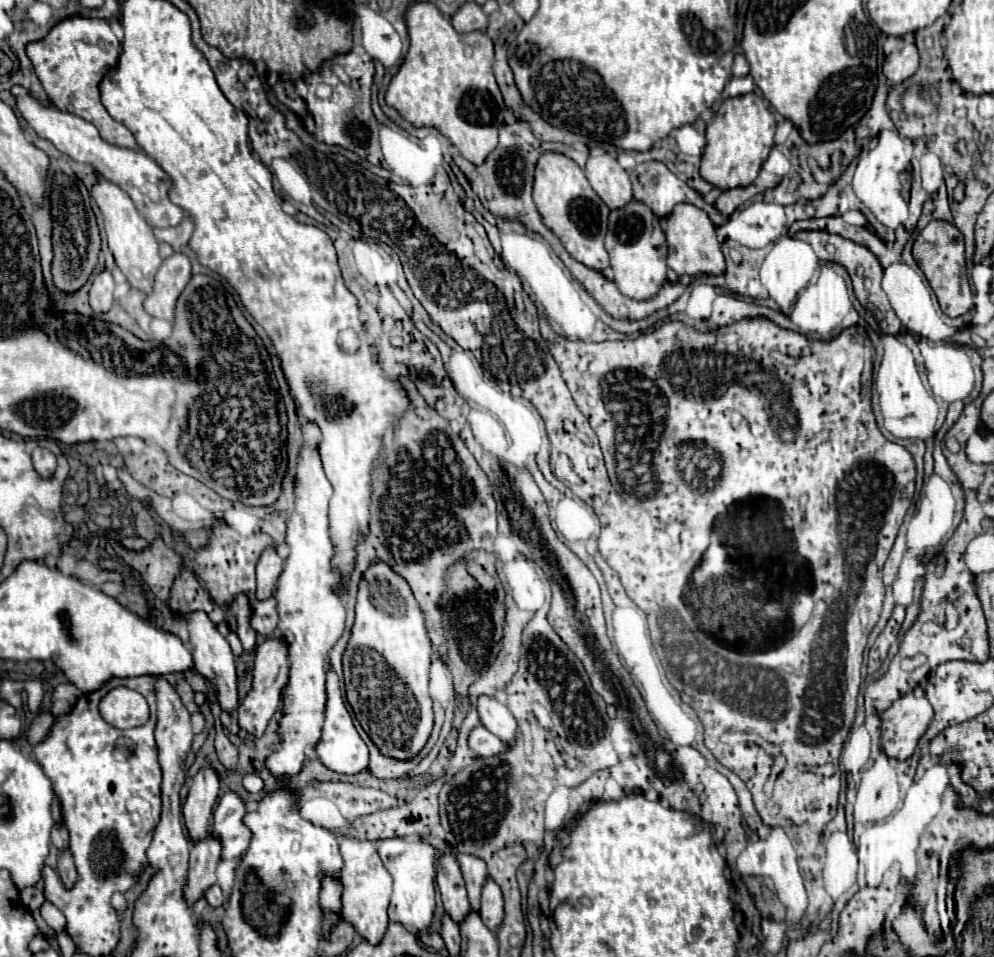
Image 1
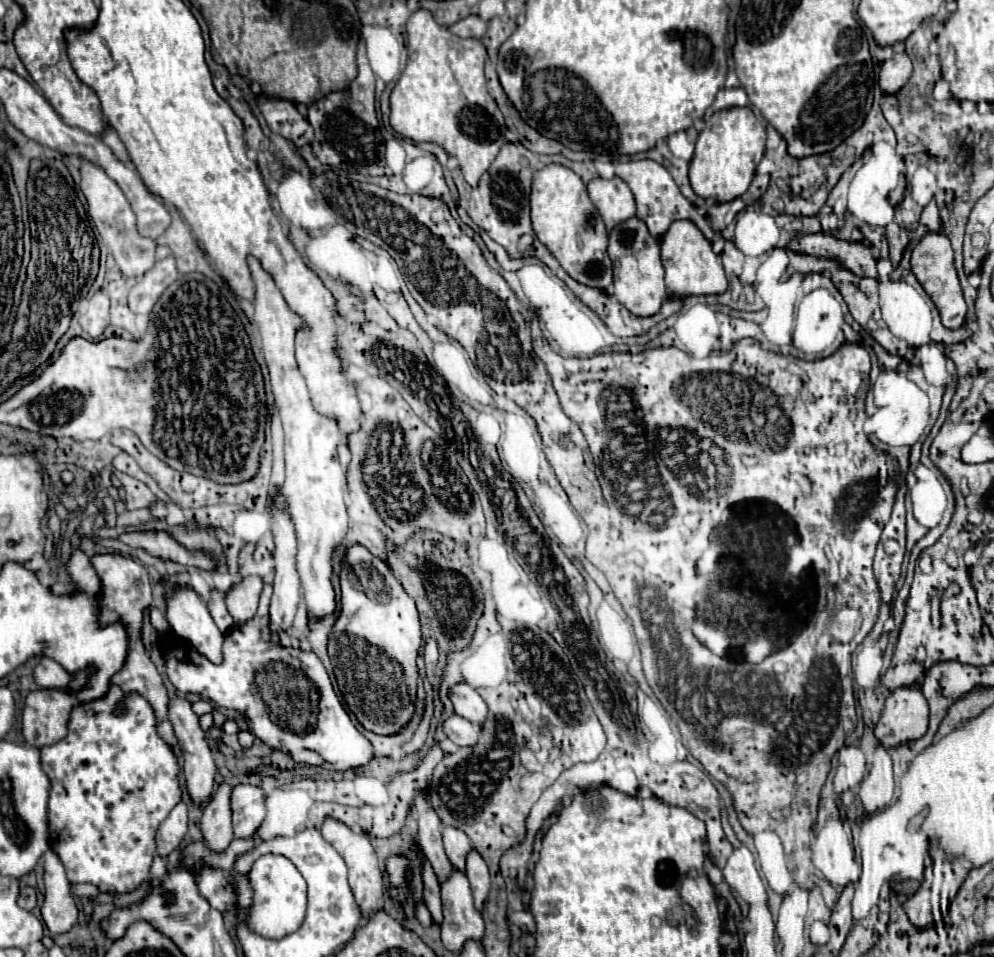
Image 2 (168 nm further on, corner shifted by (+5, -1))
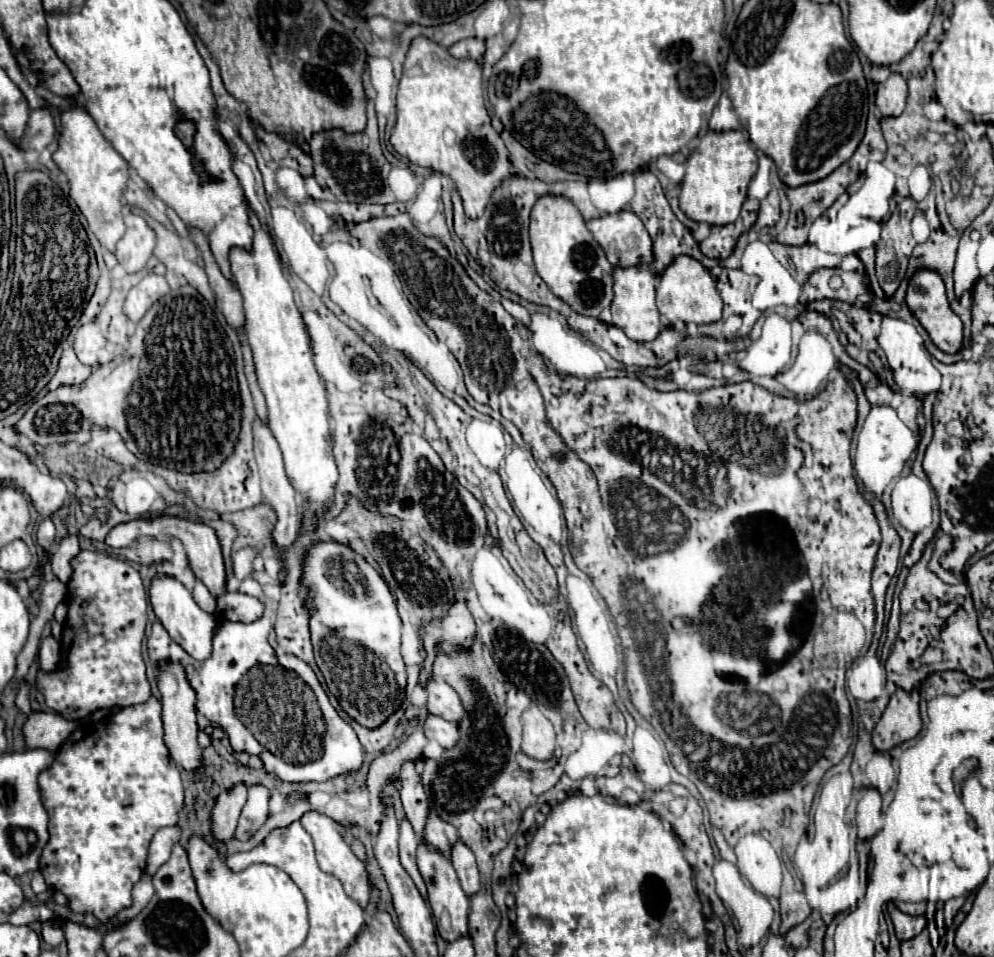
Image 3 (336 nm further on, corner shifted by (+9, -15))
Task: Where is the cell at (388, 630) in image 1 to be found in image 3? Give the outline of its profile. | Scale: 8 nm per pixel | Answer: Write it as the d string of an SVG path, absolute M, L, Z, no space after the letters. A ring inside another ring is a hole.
M316 542L304 554L302 588L306 590L304 608L310 616L310 640L316 664L324 674L328 690L358 724L366 728L380 726L394 710L400 708L406 688L406 668L400 654L402 622L386 582L350 546L340 542Z

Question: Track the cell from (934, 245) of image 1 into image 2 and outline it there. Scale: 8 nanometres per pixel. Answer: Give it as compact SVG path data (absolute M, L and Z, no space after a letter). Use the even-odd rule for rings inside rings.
M940 232L924 234L924 238L912 250L912 272L916 274L926 294L936 304L942 324L946 328L960 328L966 316L966 302L964 302L962 286L956 274L956 266L954 266L954 250L952 250L950 238L946 238L946 234L940 234Z

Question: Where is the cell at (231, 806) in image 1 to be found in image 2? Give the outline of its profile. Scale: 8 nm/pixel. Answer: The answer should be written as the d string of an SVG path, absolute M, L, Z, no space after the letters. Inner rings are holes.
M236 786L230 796L234 838L250 838L264 820L264 792L258 786Z

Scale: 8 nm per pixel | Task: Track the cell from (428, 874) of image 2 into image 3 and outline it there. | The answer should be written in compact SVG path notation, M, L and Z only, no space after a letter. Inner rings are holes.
M404 818L400 822L400 862L404 866L404 870L410 874L410 878L414 880L416 888L420 890L422 898L426 900L426 884L418 872L416 866L416 846L418 846L418 834L412 830L412 824Z

